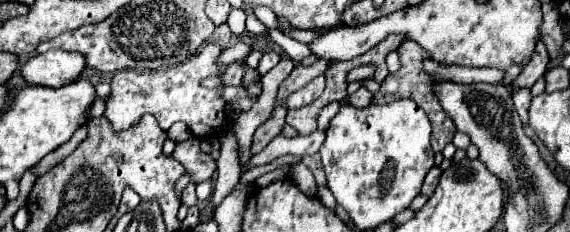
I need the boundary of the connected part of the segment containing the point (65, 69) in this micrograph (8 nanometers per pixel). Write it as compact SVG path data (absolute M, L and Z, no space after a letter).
M48 50L46 54L38 54L28 60L22 66L22 76L30 84L60 88L80 78L84 68L86 60L82 60L78 52Z

